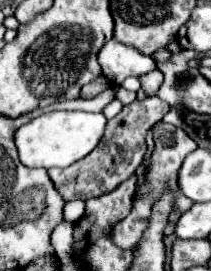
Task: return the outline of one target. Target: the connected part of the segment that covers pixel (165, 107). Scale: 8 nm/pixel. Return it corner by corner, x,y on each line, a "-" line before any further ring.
155,96
135,100
127,106
123,106
123,110
105,124
103,142
97,146
97,150
93,150
93,154
81,158
81,162
75,162
73,166
69,166
65,170
61,170
61,168
47,170
51,182
53,182
55,190
61,194
61,198
65,202
71,202
71,200
87,202
91,198
111,192
121,182
125,182
129,176
133,176
135,170
139,168
139,164
143,162
143,156
147,154
145,136
149,132
149,126
153,122
161,120
167,112
169,112
169,104

